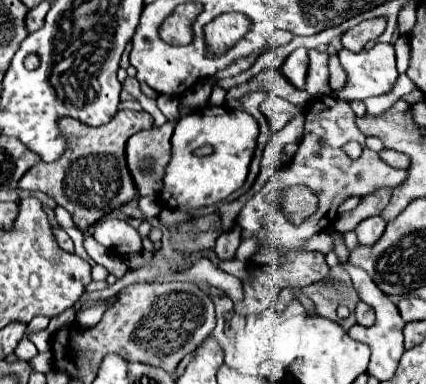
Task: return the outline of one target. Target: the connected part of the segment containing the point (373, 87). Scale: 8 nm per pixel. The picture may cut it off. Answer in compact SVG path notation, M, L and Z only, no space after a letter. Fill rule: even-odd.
M375 44L371 50L361 52L339 52L341 66L345 68L349 82L335 96L353 102L369 96L381 96L393 90L393 84L399 76L395 68L395 50L393 44Z

